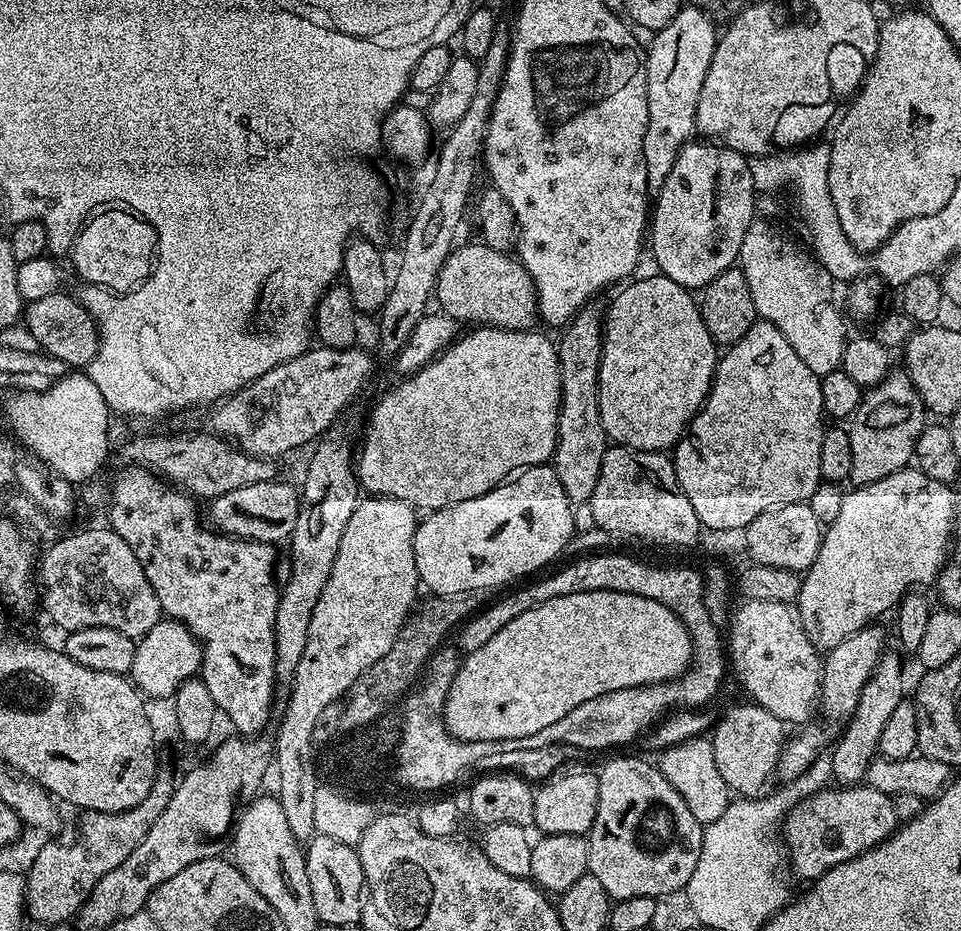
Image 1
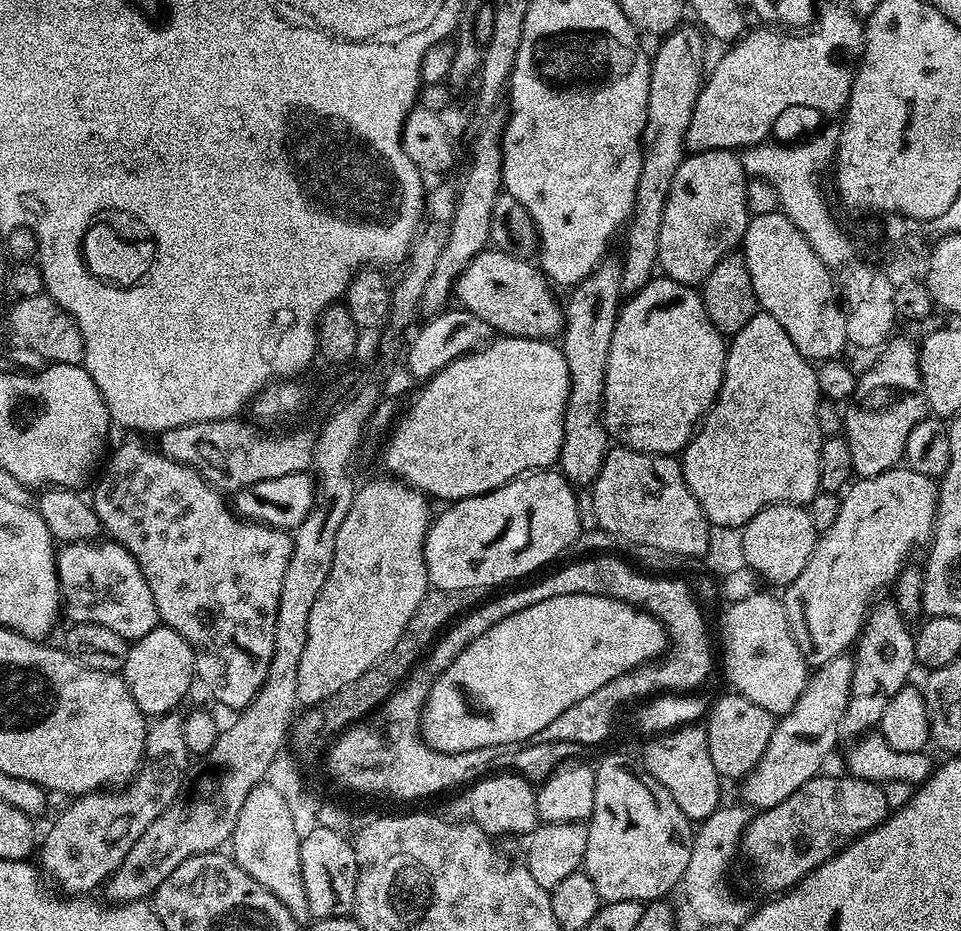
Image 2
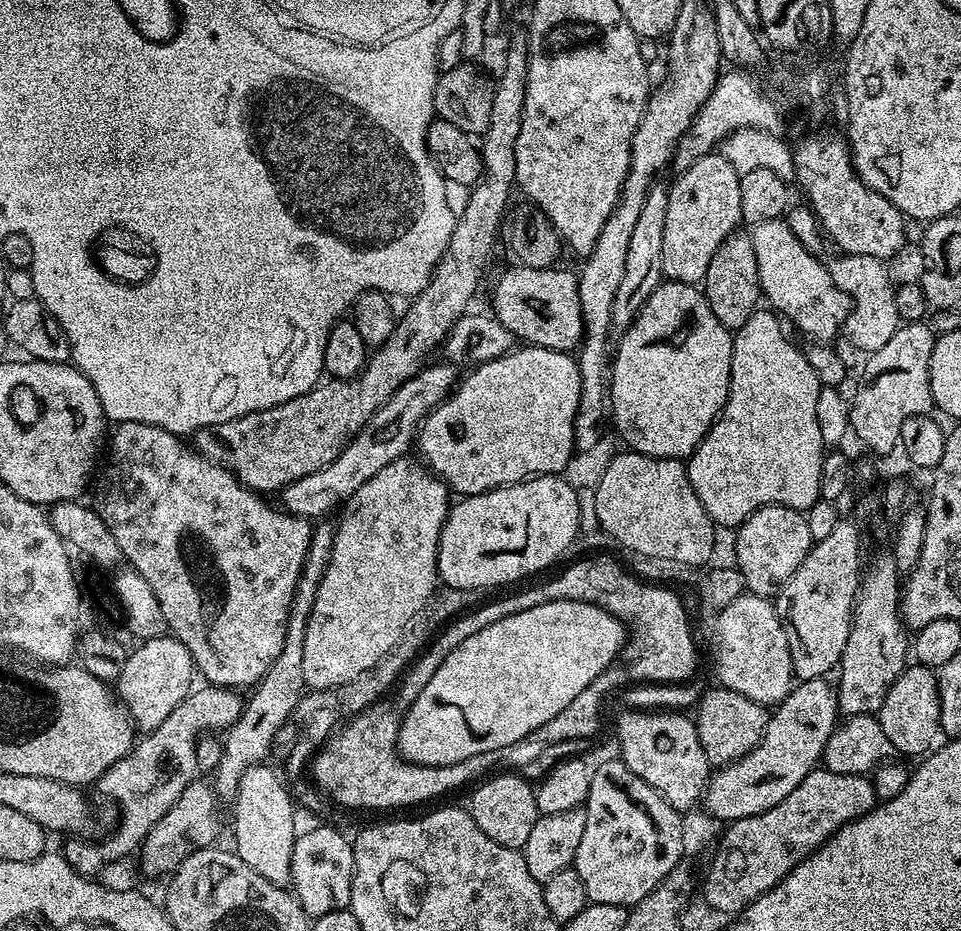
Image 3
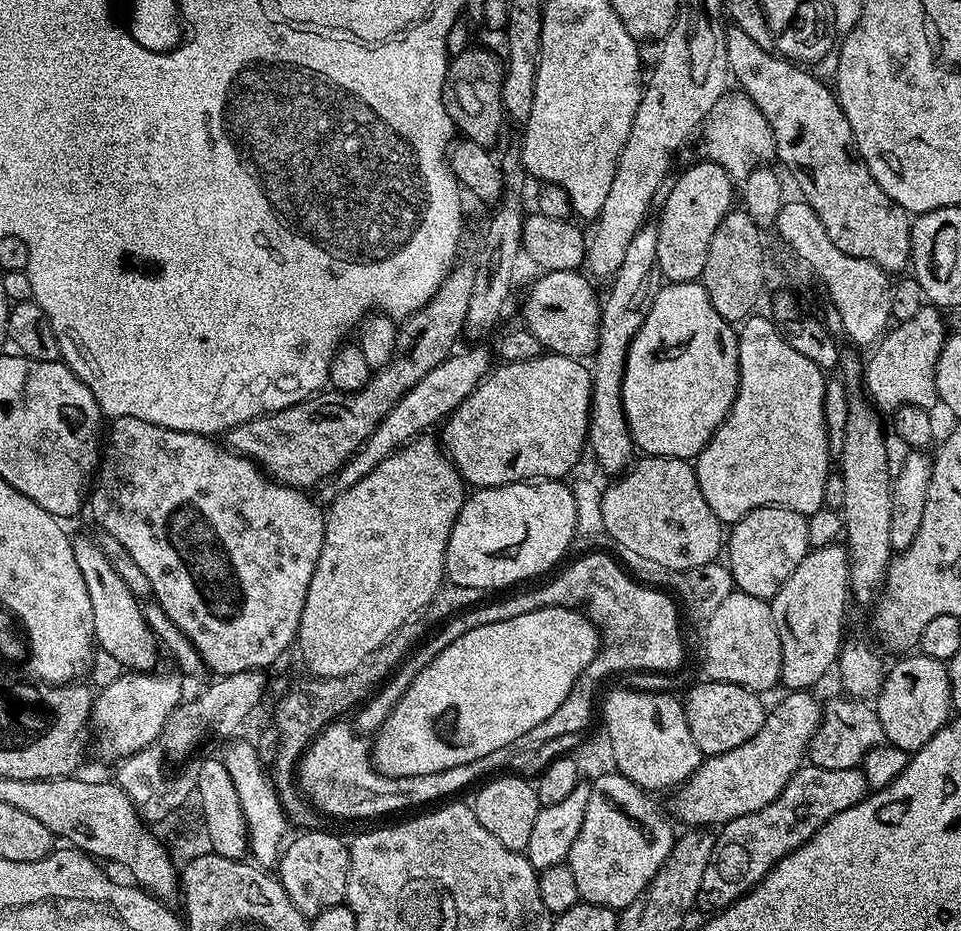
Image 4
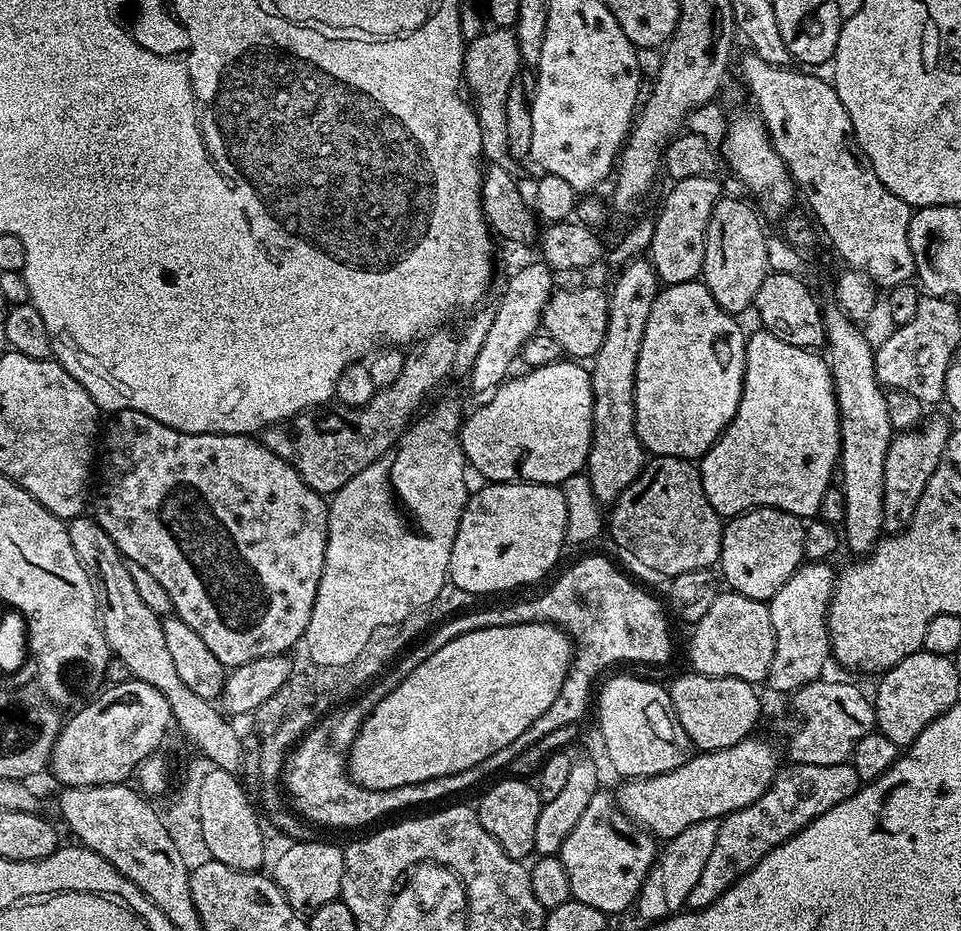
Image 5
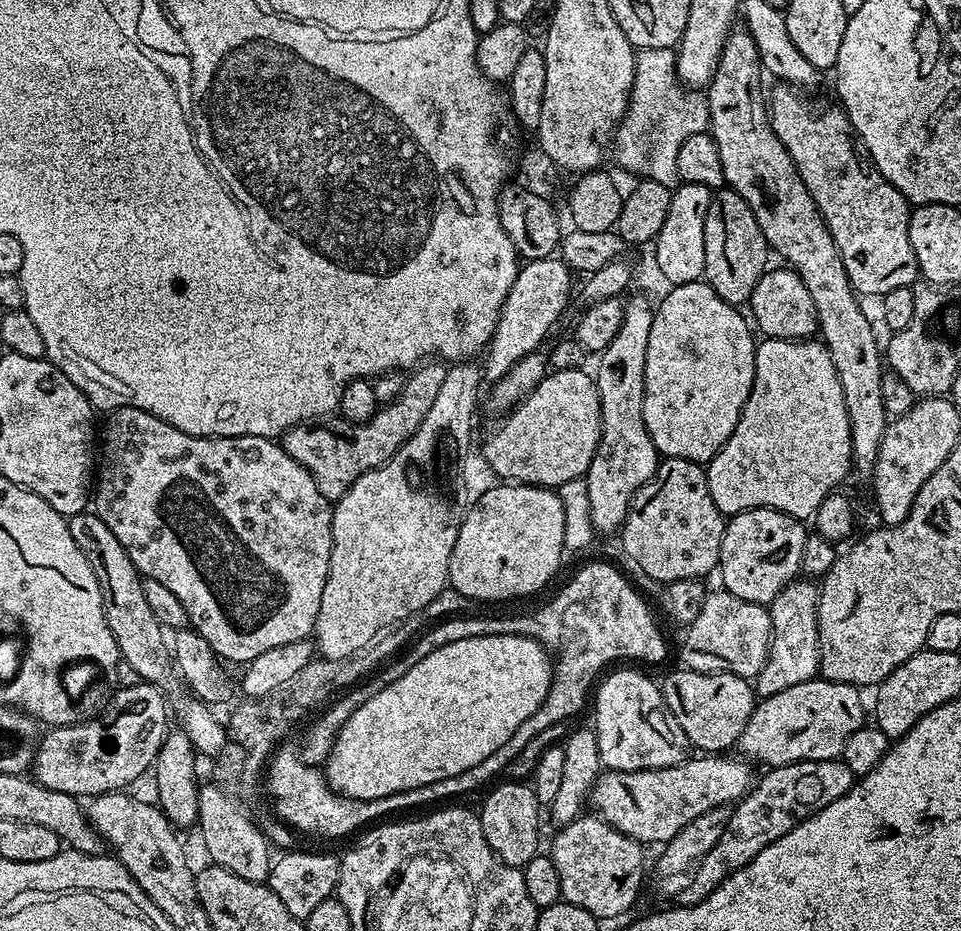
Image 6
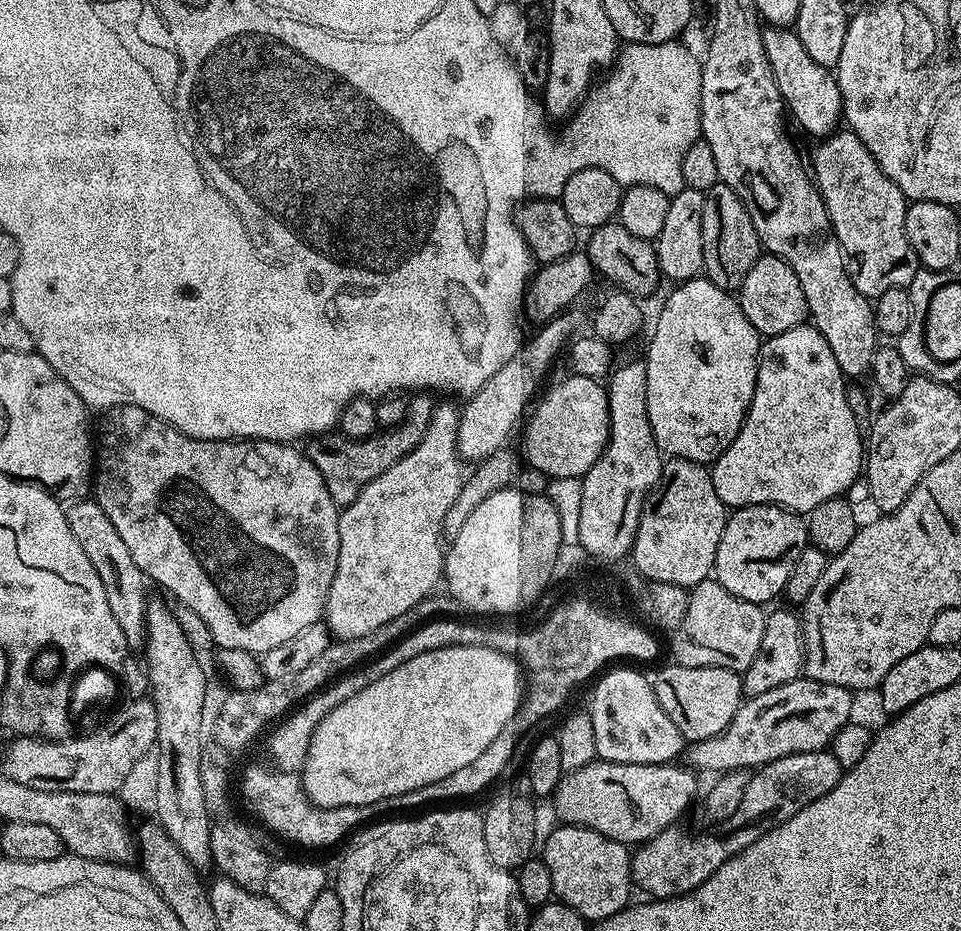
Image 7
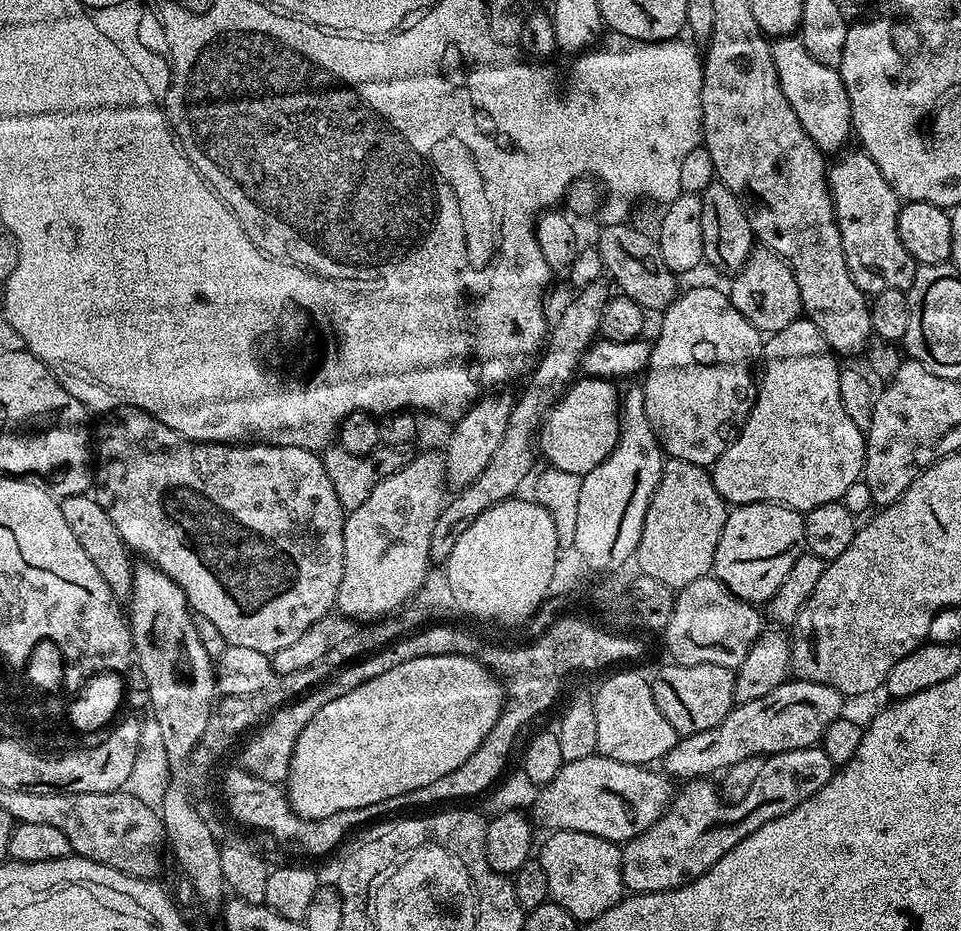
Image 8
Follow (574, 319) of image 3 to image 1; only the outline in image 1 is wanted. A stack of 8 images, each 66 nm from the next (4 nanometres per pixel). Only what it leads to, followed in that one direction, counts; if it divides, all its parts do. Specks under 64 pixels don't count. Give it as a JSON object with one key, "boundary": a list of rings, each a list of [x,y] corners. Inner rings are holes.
{"boundary":[[[483,242],[476,244],[464,244],[453,247],[452,253],[446,258],[442,270],[436,279],[434,300],[439,311],[453,316],[458,322],[464,320],[468,326],[487,326],[489,328],[505,328],[515,332],[527,332],[537,323],[538,313],[536,310],[536,288],[532,285],[526,269],[520,265],[519,259],[508,252],[499,252],[491,249]]]}

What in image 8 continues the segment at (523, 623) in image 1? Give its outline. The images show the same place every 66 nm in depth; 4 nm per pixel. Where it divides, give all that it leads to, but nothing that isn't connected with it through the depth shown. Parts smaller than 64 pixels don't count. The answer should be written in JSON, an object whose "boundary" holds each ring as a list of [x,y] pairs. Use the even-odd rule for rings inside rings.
{"boundary":[[[442,654],[426,658],[410,658],[410,662],[402,662],[394,666],[394,670],[386,670],[386,674],[378,674],[378,678],[370,678],[370,682],[362,686],[354,686],[350,694],[342,694],[342,698],[334,698],[334,702],[326,702],[326,706],[322,706],[322,710],[318,710],[318,714],[310,718],[310,722],[306,723],[299,734],[289,760],[286,777],[288,802],[303,820],[321,820],[330,818],[330,814],[338,814],[342,810],[358,810],[362,806],[374,806],[383,800],[389,800],[395,796],[402,798],[407,792],[430,786],[438,782],[438,778],[446,778],[446,774],[458,770],[458,766],[462,766],[462,762],[466,762],[466,758],[470,758],[470,754],[474,754],[474,750],[482,746],[486,734],[490,734],[490,730],[494,730],[494,722],[498,722],[500,711],[504,709],[505,699],[504,685],[500,683],[496,673],[472,656]]]}

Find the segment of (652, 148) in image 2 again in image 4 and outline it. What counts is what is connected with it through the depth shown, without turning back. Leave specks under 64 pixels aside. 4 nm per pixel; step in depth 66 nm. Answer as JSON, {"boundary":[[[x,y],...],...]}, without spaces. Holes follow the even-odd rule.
{"boundary":[[[646,222],[638,230],[638,234],[634,234],[622,266],[618,266],[618,274],[613,276],[607,285],[608,297],[606,295],[603,297],[600,306],[600,333],[594,359],[591,361],[593,364],[590,364],[592,410],[588,418],[586,444],[590,449],[590,456],[592,452],[597,466],[604,472],[623,473],[634,460],[632,435],[622,406],[622,378],[626,370],[630,342],[634,342],[634,334],[642,330],[642,322],[646,322],[646,314],[661,286],[662,277],[658,266],[658,230],[655,223]]]}

